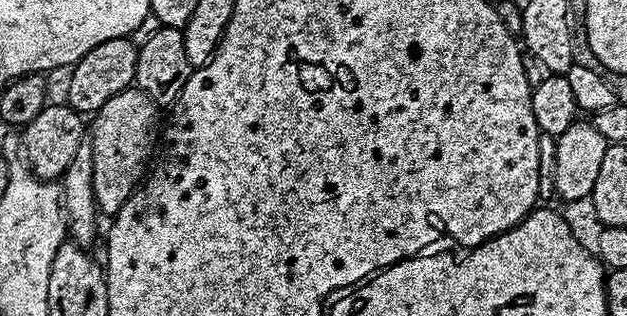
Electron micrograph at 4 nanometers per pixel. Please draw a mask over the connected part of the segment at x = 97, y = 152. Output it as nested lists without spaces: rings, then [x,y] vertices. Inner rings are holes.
[[[131,87],[108,99],[102,110],[93,114],[94,134],[89,134],[88,139],[92,143],[92,191],[96,195],[99,214],[118,213],[143,180],[160,133],[158,113],[159,106],[150,96]]]

